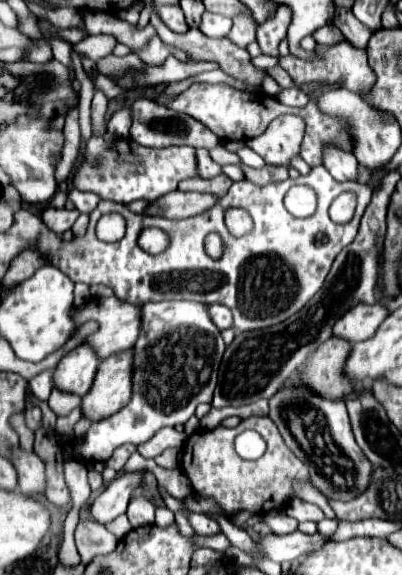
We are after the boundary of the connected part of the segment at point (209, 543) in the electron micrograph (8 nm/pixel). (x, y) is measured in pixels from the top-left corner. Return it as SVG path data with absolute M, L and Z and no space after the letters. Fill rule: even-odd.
M218 533L218 535L212 535L212 537L200 537L200 535L194 535L192 537L192 545L194 545L194 551L196 549L202 549L202 547L208 547L208 549L214 549L214 551L220 551L224 553L226 547L230 545L230 541L226 539L226 535Z

